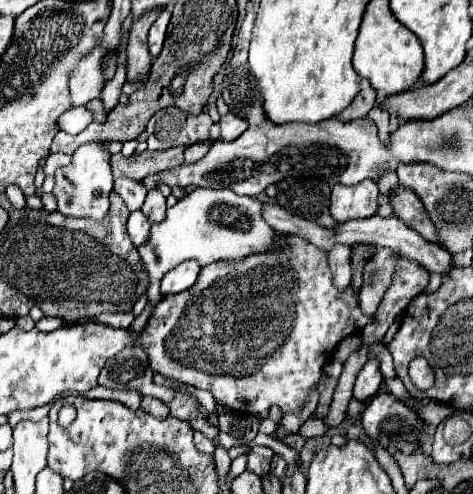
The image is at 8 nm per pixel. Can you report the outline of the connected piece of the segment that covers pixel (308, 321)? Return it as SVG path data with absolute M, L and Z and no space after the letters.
M278 234L278 244L280 244L280 248L276 252L272 252L272 250L254 252L248 258L220 260L220 262L208 264L200 270L198 280L194 282L194 286L190 286L188 290L184 290L180 294L170 294L170 296L162 298L162 302L154 308L142 336L138 338L138 342L148 352L148 360L150 360L150 366L152 366L154 372L158 372L166 378L184 382L184 384L192 384L196 388L210 390L220 404L224 404L232 412L240 412L240 414L246 412L246 414L256 414L260 418L266 418L268 410L272 406L280 406L284 414L294 412L294 410L300 408L300 404L306 400L306 394L310 392L310 388L320 380L322 366L332 358L330 354L334 354L334 348L338 346L338 342L342 338L350 336L350 334L360 334L362 328L374 320L374 316L368 316L368 314L362 312L358 294L352 290L352 286L348 286L346 290L338 290L334 286L334 280L330 278L330 268L328 268L328 260L326 260L324 250L318 250L312 242L306 242L306 238L294 236L294 234Z

